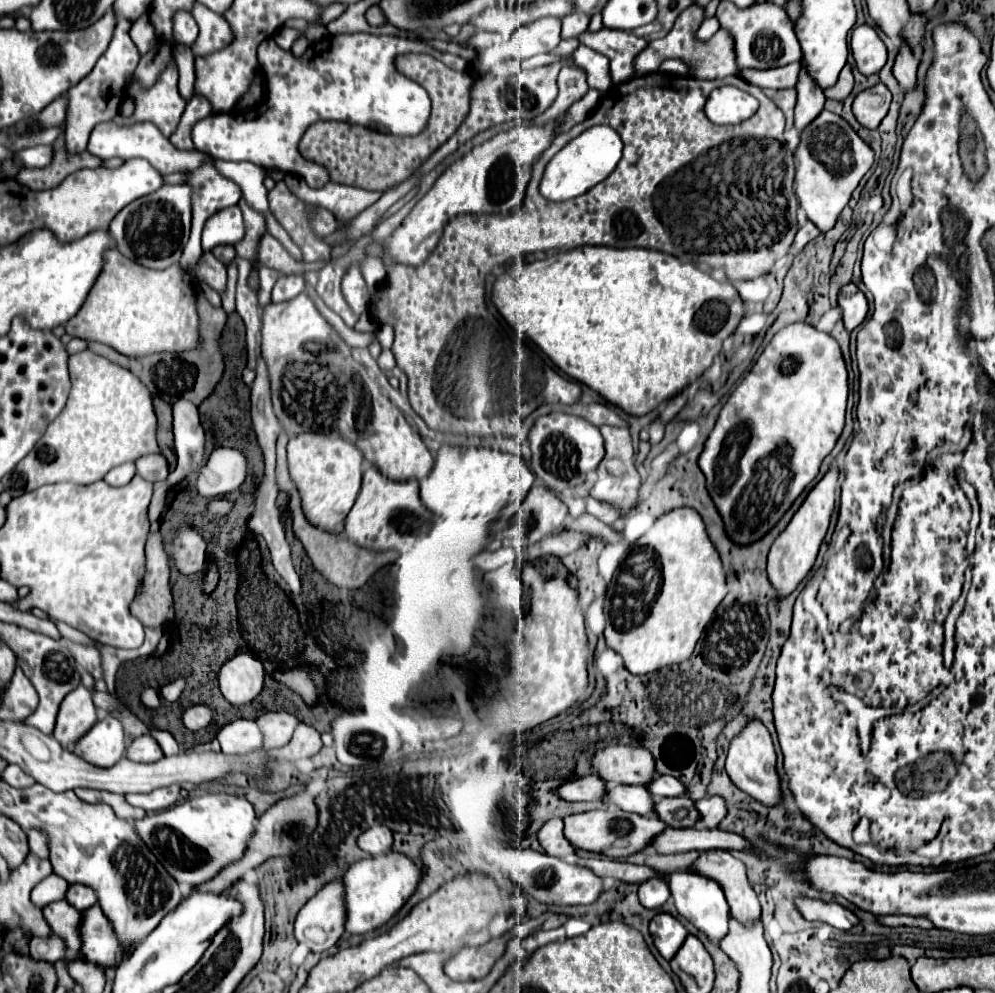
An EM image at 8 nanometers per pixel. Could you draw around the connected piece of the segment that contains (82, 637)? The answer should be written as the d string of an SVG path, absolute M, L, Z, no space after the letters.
M50 618L50 620L56 624L60 634L63 637L70 639L74 642L91 645L93 647L98 647L100 645L96 641L93 641L93 639L87 637L87 635L85 635L84 633L82 633L79 630L67 625L66 623L57 621L53 618Z

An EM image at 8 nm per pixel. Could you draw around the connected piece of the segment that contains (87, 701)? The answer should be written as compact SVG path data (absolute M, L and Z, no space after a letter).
M103 679L95 681L93 689L87 689L83 685L75 687L71 691L59 709L57 715L57 725L53 737L61 745L71 745L75 743L83 733L87 733L95 721L97 721L97 709L93 705L93 691L107 691L107 685Z

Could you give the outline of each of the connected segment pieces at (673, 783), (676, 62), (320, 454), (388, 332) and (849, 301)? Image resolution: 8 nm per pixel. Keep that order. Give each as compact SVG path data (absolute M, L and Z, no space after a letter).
M657 775L651 783L647 783L647 789L653 793L653 797L685 795L685 787L679 783L679 779L671 775Z
M667 59L661 65L661 71L665 71L665 73L677 73L677 75L691 75L691 67L687 67L687 63L683 63L681 59Z
M303 433L289 439L287 459L289 473L301 493L303 511L307 519L317 527L341 533L343 521L351 511L361 489L361 473L365 459L359 447L339 433Z
M381 325L379 329L377 329L377 339L379 339L379 343L381 343L381 347L385 347L385 349L389 349L391 345L393 345L393 329L389 327L389 325Z
M849 283L839 291L839 305L843 307L843 323L847 331L853 331L863 323L867 315L867 299L855 283Z

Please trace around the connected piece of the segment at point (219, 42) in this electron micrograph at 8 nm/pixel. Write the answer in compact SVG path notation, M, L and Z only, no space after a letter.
M195 3L193 17L199 25L199 37L193 47L195 55L211 55L211 53L221 51L223 47L231 45L233 33L223 15L217 15L217 13L209 11L207 7Z

